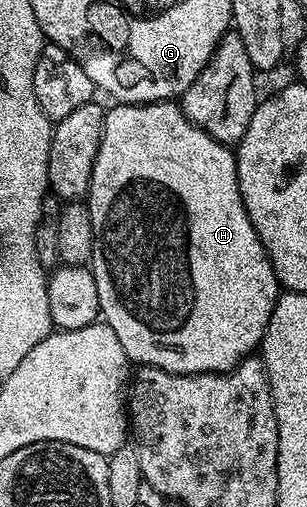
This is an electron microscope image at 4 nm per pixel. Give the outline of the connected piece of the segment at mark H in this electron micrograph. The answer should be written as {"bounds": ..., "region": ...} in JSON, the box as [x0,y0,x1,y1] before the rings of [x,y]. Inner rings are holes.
{"bounds":[85,101,281,374],"region":[[[174,101],[115,104],[112,107],[103,115],[101,145],[91,173],[91,186],[85,195],[85,205],[91,214],[95,237],[91,245],[89,269],[97,284],[102,321],[113,328],[113,332],[117,332],[117,340],[121,340],[121,348],[125,348],[128,359],[132,363],[139,362],[135,364],[140,367],[155,366],[170,374],[225,374],[260,349],[269,316],[273,316],[273,308],[281,293],[275,269],[257,236],[255,225],[243,207],[234,153],[224,143],[210,138],[204,130],[197,129],[184,117],[182,109]]]}

